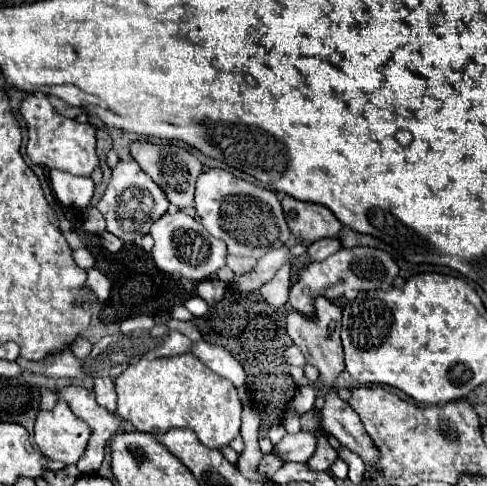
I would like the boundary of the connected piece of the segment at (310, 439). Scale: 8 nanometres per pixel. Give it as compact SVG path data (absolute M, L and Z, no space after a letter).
M314 430L314 432L296 432L296 434L286 434L280 444L274 446L274 450L286 458L288 462L308 462L308 458L314 454L316 444L318 444L318 434L326 436L326 432Z

